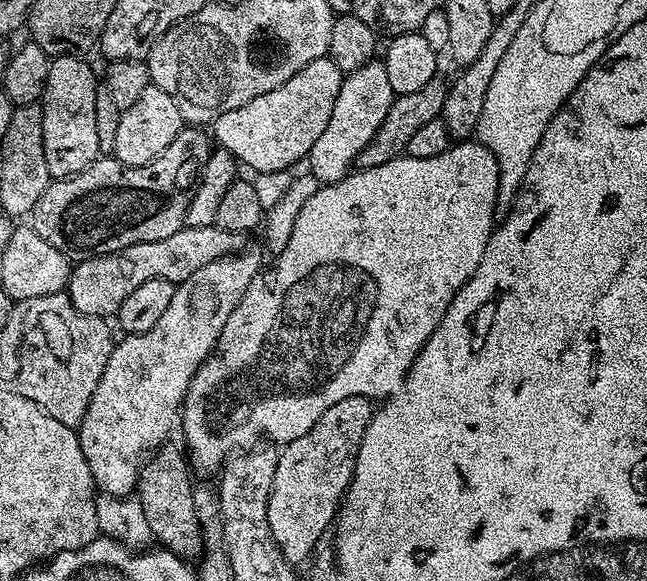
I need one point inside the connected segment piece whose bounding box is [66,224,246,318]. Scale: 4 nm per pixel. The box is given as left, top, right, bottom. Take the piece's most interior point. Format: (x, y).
(98, 286)

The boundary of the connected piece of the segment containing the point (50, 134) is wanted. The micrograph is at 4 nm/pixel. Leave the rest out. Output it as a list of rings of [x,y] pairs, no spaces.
[[[74,54],[57,56],[48,65],[46,86],[42,97],[42,138],[46,150],[46,162],[56,158],[50,156],[64,156],[64,154],[101,155],[98,146],[98,130],[94,127],[94,98],[98,81],[92,73],[88,60],[81,58],[74,62]]]

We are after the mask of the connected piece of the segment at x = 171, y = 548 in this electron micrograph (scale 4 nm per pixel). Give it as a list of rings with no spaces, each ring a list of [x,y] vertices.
[[[168,442],[149,455],[140,469],[138,499],[142,514],[146,514],[146,522],[150,525],[153,541],[159,547],[167,548],[169,552],[179,556],[181,560],[192,562],[203,553],[204,539],[200,533],[198,514],[194,514],[194,480],[188,477],[190,464],[185,453],[177,448],[172,442]]]

